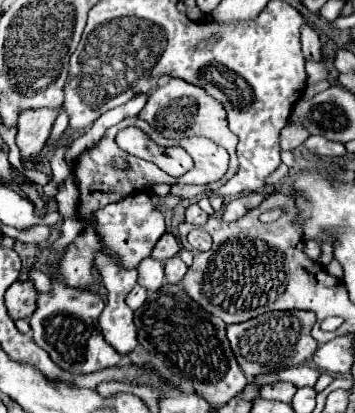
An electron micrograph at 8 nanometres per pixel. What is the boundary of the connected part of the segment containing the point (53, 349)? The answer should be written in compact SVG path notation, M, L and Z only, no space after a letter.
M47 264L49 280L51 280L51 292L43 294L39 292L37 308L33 316L29 318L33 340L51 356L51 360L71 374L91 374L103 368L111 368L123 362L123 356L105 344L105 338L101 336L101 328L97 324L99 314L105 308L103 298L97 292L91 290L77 290L63 284L63 280L57 276L55 264Z

